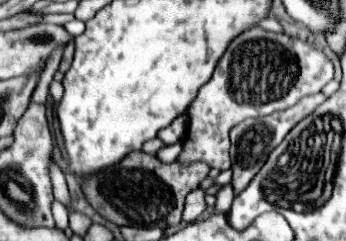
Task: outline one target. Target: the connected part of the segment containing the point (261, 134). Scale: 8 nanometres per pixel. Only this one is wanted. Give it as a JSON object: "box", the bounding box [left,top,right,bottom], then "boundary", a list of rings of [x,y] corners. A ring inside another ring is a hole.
{"box":[230,92,328,192],"boundary":[[[322,92],[316,94],[316,96],[306,96],[300,100],[300,104],[288,108],[288,110],[282,110],[282,112],[276,112],[276,114],[270,114],[270,116],[264,116],[264,118],[248,118],[244,120],[242,124],[234,126],[232,132],[230,132],[230,140],[232,140],[232,148],[230,148],[230,158],[234,160],[232,162],[232,186],[234,186],[234,192],[242,192],[248,182],[256,176],[256,172],[262,168],[262,164],[266,162],[270,150],[274,150],[282,140],[284,136],[302,120],[306,118],[312,110],[316,110],[328,96],[324,96]]]}

